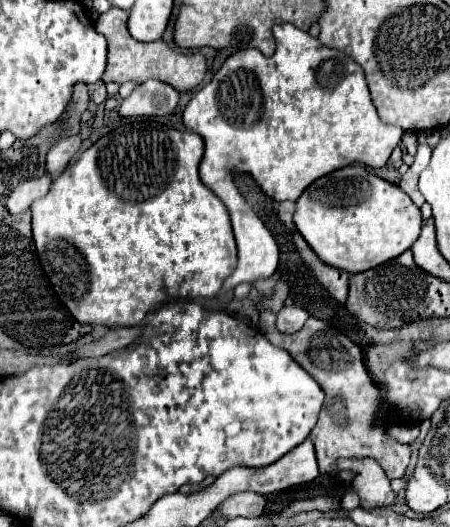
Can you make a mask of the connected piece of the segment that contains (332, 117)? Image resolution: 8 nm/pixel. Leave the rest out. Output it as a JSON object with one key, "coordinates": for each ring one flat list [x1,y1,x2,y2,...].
{"coordinates":[[277,24,277,50,271,58,265,58,257,48,245,48,229,56,213,80,201,88,185,106,183,124,203,136,205,156,199,166,199,176,203,184,221,198,231,216,231,226,239,250,239,264,225,280,225,290,233,290,241,282,253,284,259,278,269,278,279,264,277,242,265,224,257,218,253,208,245,204,233,182,233,172,251,174,261,190,277,202,295,202,311,182,353,162,365,164,369,168,383,168,403,136,401,128,383,124,379,120,361,66,351,56,343,54,341,50,323,46,309,32,303,32,293,24]]}

